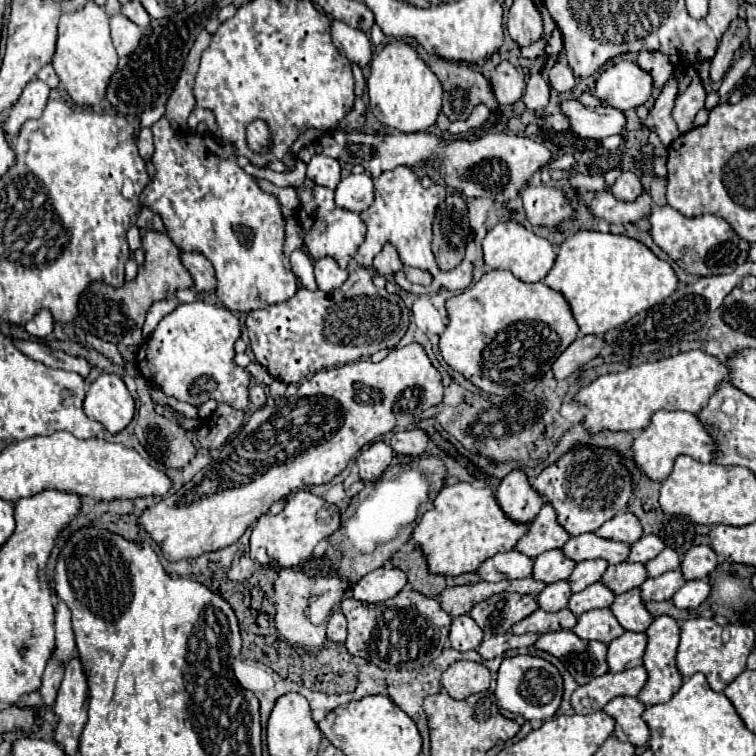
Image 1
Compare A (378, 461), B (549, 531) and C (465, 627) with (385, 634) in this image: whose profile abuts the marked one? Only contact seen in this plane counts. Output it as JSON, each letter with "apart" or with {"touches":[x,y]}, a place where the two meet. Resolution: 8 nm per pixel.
{"A":"apart","B":"apart","C":{"touches":[449,628]}}

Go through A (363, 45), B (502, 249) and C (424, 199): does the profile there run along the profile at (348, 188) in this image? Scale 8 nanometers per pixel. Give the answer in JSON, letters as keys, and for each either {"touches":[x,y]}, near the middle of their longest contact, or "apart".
{"A":"apart","B":"apart","C":{"touches":[373,195]}}

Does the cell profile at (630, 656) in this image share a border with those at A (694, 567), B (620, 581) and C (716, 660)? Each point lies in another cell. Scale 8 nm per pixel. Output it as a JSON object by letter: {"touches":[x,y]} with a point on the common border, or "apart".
{"A":"apart","B":"apart","C":"apart"}

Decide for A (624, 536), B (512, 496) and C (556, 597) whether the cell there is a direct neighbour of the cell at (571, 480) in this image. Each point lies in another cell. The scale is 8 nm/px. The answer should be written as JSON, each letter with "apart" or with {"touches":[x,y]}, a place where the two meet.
{"A":{"touches":[608,519]},"B":{"touches":[536,492]},"C":"apart"}

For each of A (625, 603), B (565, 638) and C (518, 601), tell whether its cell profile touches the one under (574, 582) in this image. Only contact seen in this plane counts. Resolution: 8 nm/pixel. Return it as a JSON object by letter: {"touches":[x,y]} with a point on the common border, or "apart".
{"A":"apart","B":"apart","C":"apart"}

